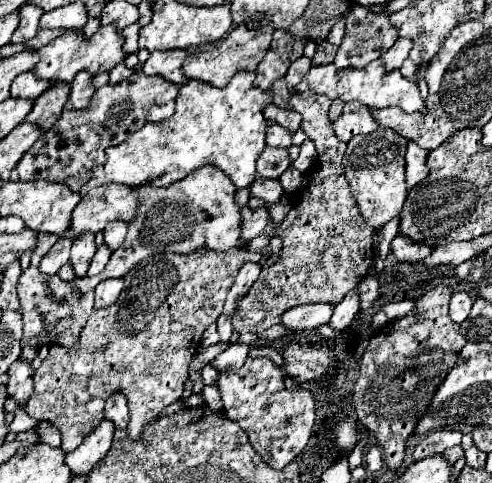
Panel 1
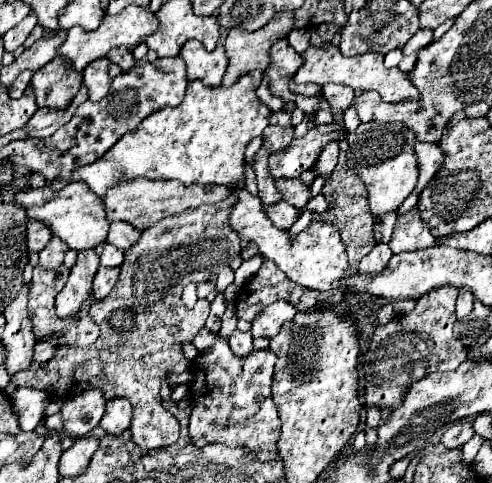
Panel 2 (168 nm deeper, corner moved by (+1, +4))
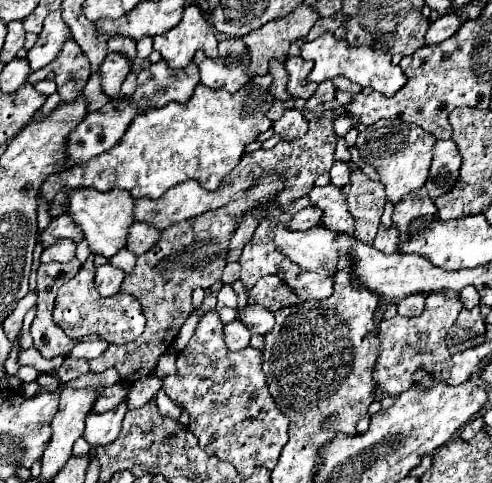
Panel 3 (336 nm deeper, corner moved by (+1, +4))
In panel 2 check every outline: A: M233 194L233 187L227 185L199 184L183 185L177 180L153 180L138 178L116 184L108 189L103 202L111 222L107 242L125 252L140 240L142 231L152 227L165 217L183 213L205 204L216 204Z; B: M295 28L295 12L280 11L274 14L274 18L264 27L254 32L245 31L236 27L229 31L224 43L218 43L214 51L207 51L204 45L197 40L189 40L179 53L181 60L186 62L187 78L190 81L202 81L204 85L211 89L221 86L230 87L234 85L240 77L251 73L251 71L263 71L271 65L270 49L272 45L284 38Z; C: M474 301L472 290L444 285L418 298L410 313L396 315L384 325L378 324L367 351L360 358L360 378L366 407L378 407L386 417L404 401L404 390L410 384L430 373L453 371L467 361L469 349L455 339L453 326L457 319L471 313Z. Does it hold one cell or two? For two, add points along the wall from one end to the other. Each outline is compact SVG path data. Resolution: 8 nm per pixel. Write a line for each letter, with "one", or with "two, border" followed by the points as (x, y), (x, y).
A: two, border (111, 222), (115, 220), (130, 222), (141, 231)
B: two, border (224, 43), (228, 61), (222, 78), (223, 85)
C: two, border (459, 289), (455, 300), (455, 315), (457, 318)

